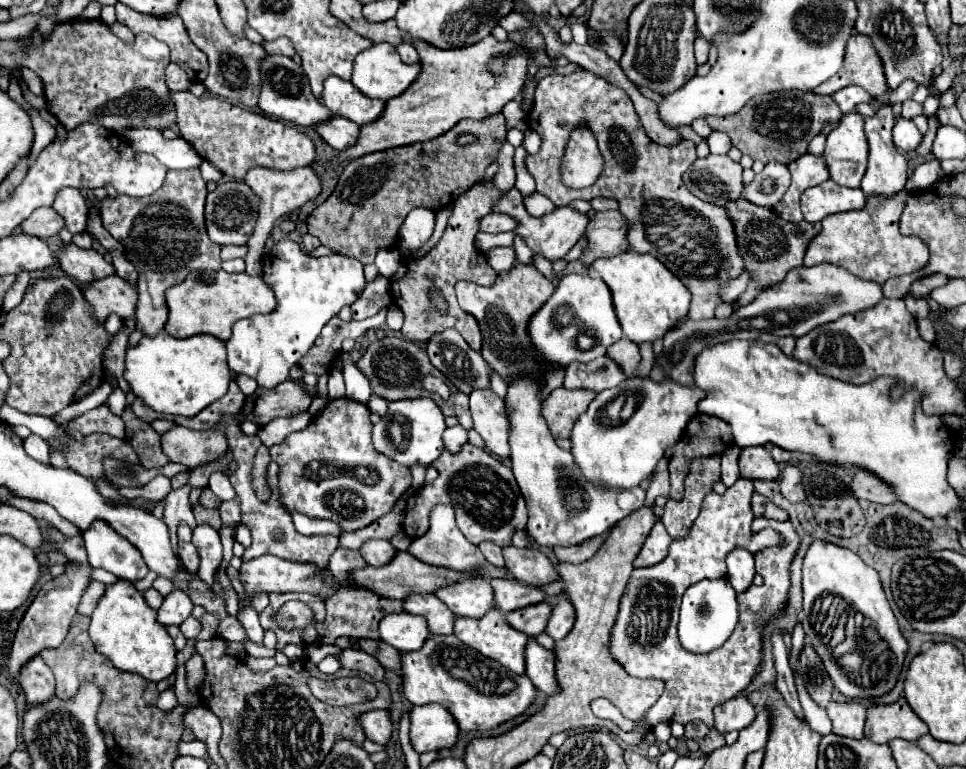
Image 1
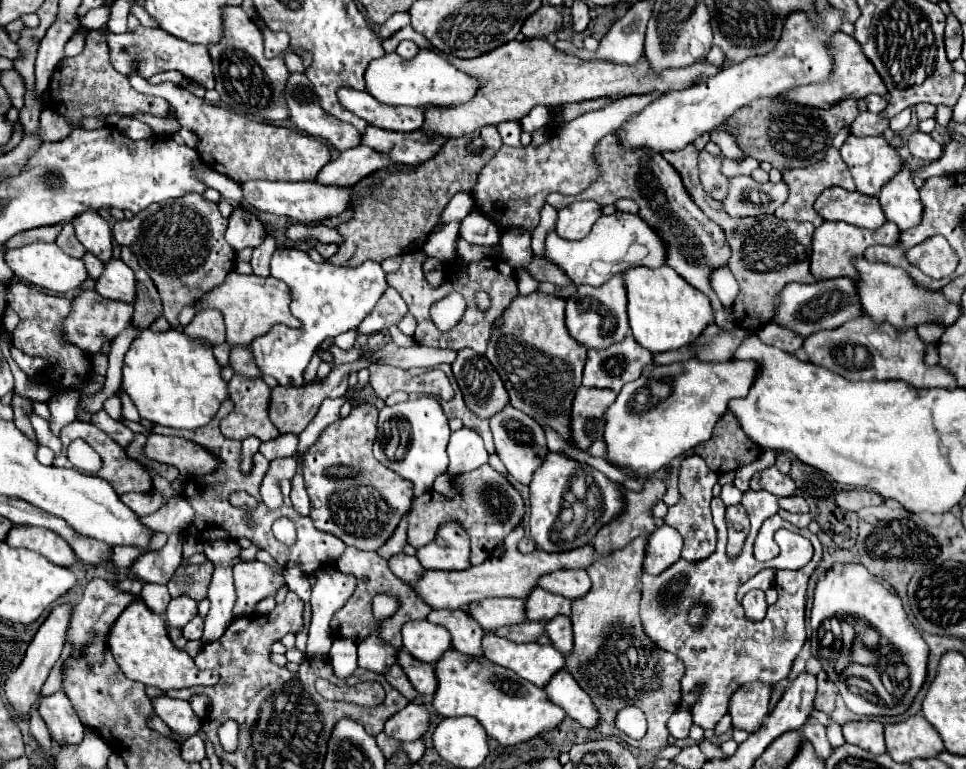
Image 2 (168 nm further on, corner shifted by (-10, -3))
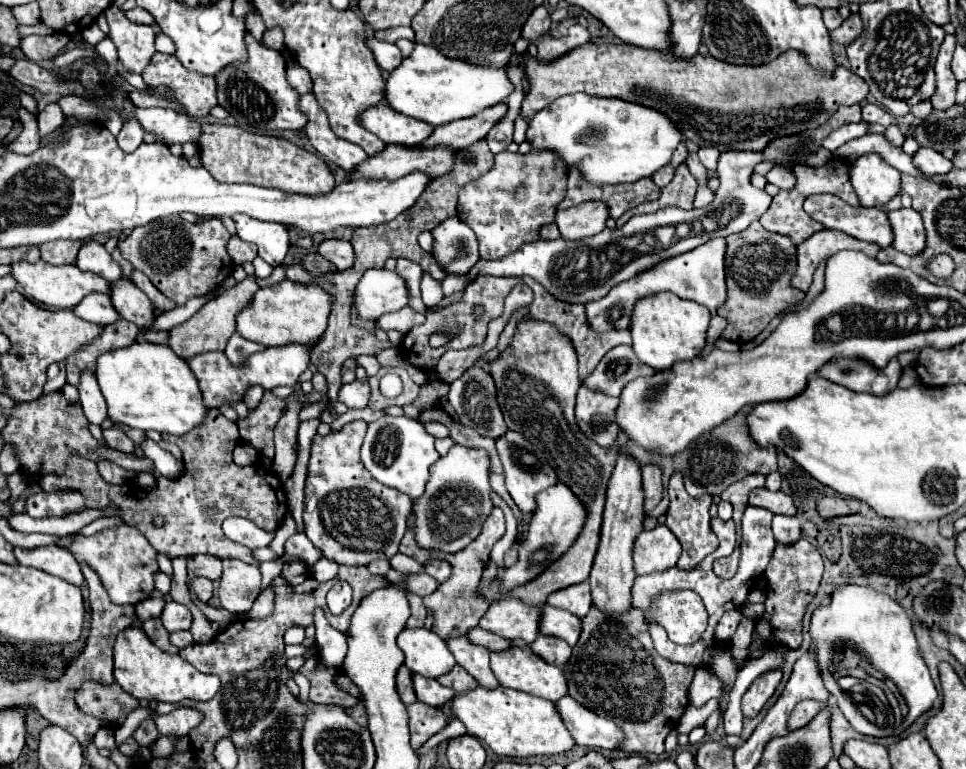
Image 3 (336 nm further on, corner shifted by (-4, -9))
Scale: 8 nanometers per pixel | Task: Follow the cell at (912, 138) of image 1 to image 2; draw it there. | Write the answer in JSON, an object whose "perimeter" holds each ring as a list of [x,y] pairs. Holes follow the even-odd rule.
{"perimeter":[[[914,132],[908,138],[908,148],[916,158],[926,162],[934,162],[942,156],[942,146],[930,134],[922,134],[922,132]]]}

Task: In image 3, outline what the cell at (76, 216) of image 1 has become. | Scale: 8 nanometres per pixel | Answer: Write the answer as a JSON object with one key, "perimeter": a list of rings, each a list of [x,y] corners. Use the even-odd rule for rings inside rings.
{"perimeter":[[[86,240],[78,252],[76,266],[86,272],[94,272],[102,276],[108,282],[116,282],[116,278],[122,278],[122,270],[118,262],[106,252],[106,248],[96,240]]]}

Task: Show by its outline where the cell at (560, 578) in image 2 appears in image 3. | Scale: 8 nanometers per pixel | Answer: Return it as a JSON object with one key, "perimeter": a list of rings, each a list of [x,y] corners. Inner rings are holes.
{"perimeter":[[[582,582],[582,584],[572,584],[568,588],[556,590],[548,596],[546,600],[550,606],[562,608],[572,612],[574,616],[582,618],[584,614],[588,614],[590,606],[592,606],[592,596],[590,596],[590,584]]]}

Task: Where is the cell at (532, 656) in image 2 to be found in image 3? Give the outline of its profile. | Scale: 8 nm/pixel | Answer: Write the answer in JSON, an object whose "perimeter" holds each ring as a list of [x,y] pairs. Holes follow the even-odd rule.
{"perimeter":[[[514,646],[514,648],[502,650],[502,652],[490,652],[490,668],[502,686],[508,686],[508,688],[532,694],[532,696],[540,696],[540,698],[546,698],[552,702],[556,698],[562,698],[568,690],[562,670],[544,662],[540,656],[532,654],[530,648],[516,648]]]}

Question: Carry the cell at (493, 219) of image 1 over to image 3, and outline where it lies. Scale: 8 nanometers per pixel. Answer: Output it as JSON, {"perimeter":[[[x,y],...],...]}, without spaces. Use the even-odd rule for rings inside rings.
{"perimeter":[[[448,218],[434,234],[434,250],[432,256],[446,268],[446,272],[466,274],[478,262],[478,240],[470,226],[466,226],[458,218]]]}

